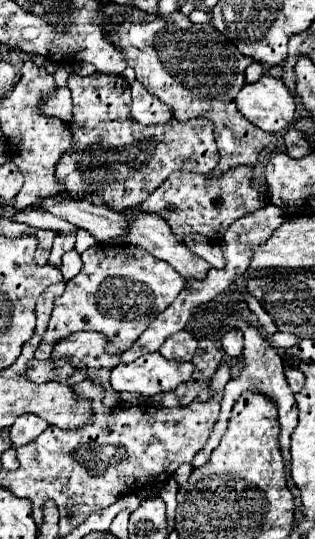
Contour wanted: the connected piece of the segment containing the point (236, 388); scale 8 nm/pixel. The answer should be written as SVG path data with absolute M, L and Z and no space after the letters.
M227 317L227 325L229 329L239 329L243 335L245 335L245 351L243 351L243 359L245 359L245 367L243 371L233 377L227 385L225 385L225 395L223 395L223 403L221 403L221 417L209 437L209 441L205 443L205 447L195 455L193 459L193 467L201 467L209 461L209 455L211 451L219 445L225 429L227 429L227 421L229 421L229 415L231 415L231 407L235 405L235 401L239 399L239 395L243 391L257 391L257 393L263 393L263 395L269 395L275 403L277 403L277 409L279 409L279 423L281 423L281 451L283 451L283 459L285 459L285 467L287 467L287 485L289 485L289 491L293 493L293 499L295 499L295 505L299 505L299 489L295 487L293 479L291 479L291 473L289 473L289 467L291 467L291 453L289 453L289 437L297 425L297 405L295 405L295 399L293 399L293 393L287 385L287 379L283 375L283 359L279 355L279 351L269 343L269 339L263 337L263 333L259 331L259 327L255 327L253 323L241 319L241 317Z

